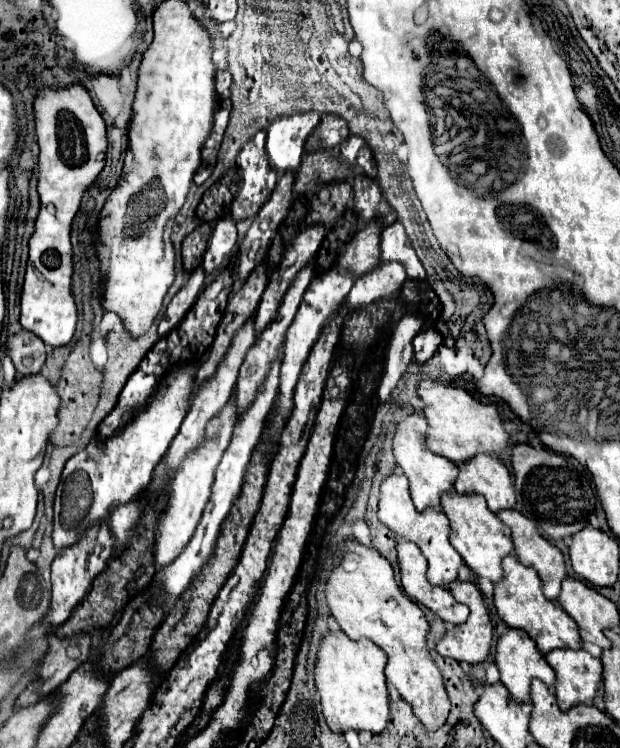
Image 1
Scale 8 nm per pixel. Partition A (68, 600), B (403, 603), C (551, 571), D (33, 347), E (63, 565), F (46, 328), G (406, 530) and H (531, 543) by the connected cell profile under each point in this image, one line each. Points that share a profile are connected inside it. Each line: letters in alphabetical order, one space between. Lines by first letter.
A E
B
C H
D
F
G

